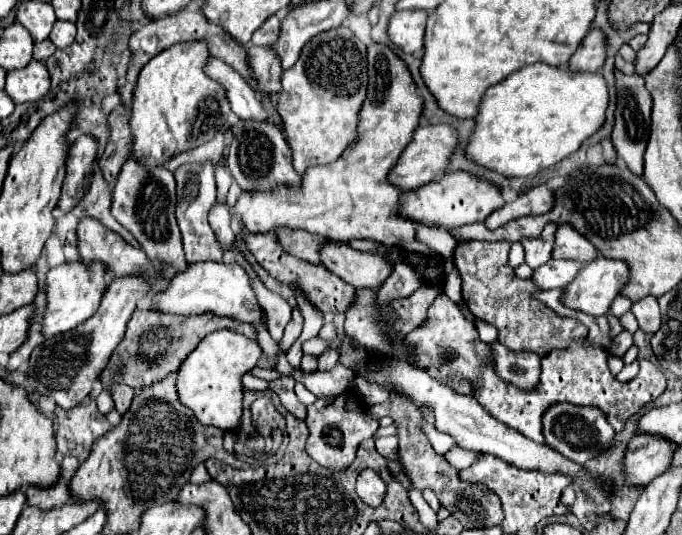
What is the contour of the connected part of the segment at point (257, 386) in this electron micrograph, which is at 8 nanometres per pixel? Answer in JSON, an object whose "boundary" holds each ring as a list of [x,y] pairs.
{"boundary":[[[247,374],[247,376],[243,376],[243,388],[245,390],[267,390],[267,382]]]}

